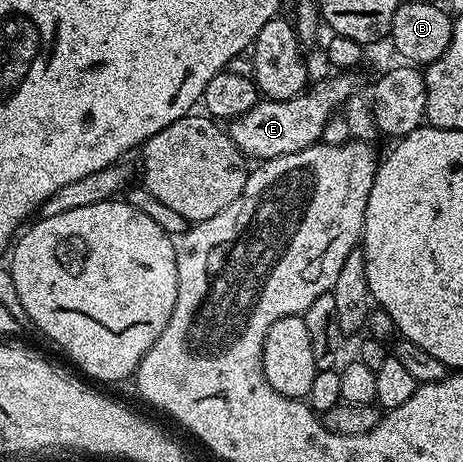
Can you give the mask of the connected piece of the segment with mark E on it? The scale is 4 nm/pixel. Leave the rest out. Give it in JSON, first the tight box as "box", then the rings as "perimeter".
{"box":[230,74,352,162],"perimeter":[[[332,74],[320,80],[298,96],[287,98],[264,98],[253,108],[235,117],[230,124],[230,135],[233,143],[240,148],[245,157],[256,162],[272,160],[282,154],[294,154],[306,150],[306,146],[321,143],[323,128],[335,117],[340,107],[352,96],[352,80],[348,74]]]}

